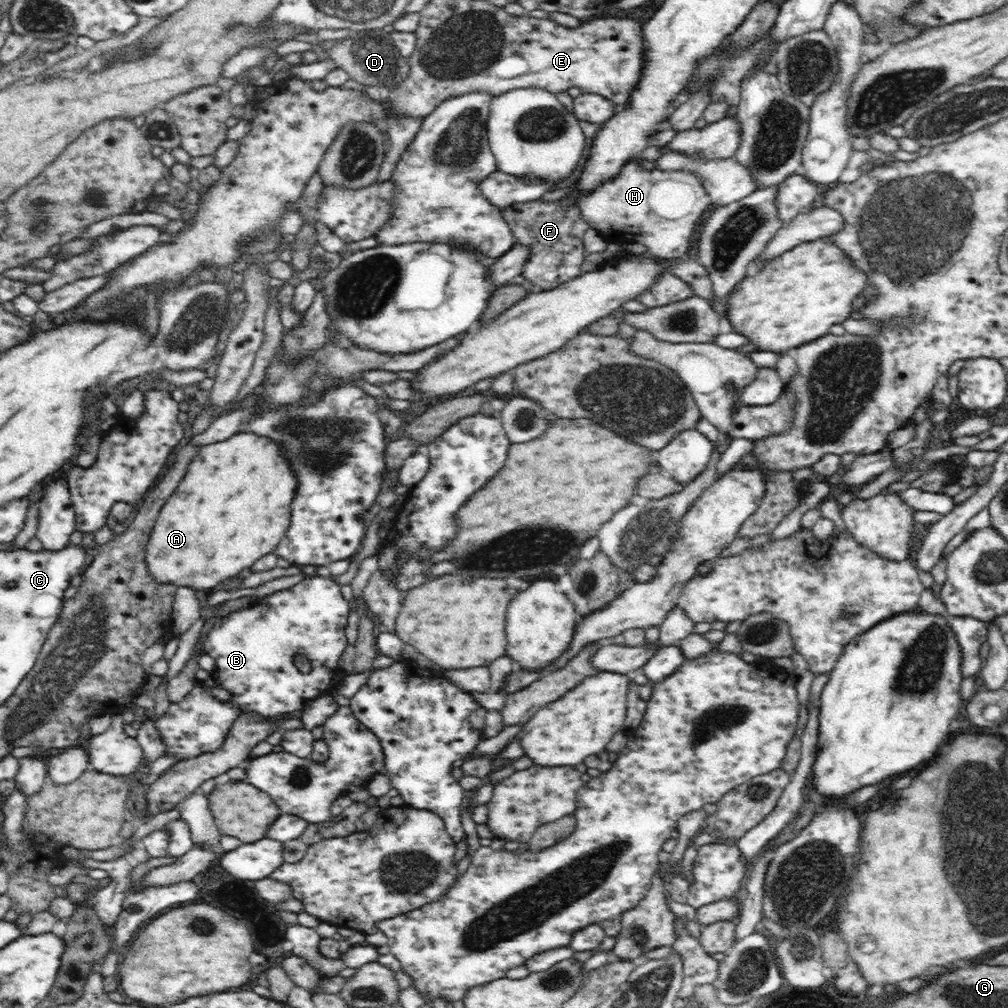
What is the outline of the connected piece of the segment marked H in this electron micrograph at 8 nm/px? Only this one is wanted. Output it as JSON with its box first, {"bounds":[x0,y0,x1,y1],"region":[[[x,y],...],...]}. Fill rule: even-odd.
{"bounds":[580,144,713,258],"region":[[[651,144],[642,154],[632,158],[624,166],[624,172],[582,198],[580,213],[594,230],[602,232],[608,243],[614,242],[614,238],[621,244],[638,242],[655,256],[679,258],[688,251],[700,216],[713,202],[695,174],[685,170],[643,169],[640,160],[655,162],[658,152],[658,147]]]}

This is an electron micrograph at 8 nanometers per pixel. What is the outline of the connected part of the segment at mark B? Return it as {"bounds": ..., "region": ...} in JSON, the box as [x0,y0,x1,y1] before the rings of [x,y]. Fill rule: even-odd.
{"bounds":[204,577,353,717],"region":[[[306,577],[289,590],[280,590],[266,596],[268,604],[238,609],[226,618],[220,618],[210,628],[204,641],[204,650],[215,660],[214,675],[220,687],[231,693],[232,703],[243,711],[256,711],[262,717],[279,717],[302,708],[310,699],[328,692],[342,684],[347,673],[338,667],[338,660],[347,645],[346,630],[348,613],[353,603],[347,602],[341,593],[341,586],[331,578]],[[296,654],[304,654],[311,662],[311,671],[302,673],[294,663]]]}

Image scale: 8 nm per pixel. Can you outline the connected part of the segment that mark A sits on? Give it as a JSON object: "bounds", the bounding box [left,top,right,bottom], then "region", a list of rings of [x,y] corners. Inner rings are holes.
{"bounds":[144,434,292,590],"region":[[[236,434],[224,442],[216,442],[216,444],[208,444],[203,446],[199,454],[191,461],[188,466],[186,476],[182,478],[180,486],[176,488],[176,492],[166,499],[162,506],[160,516],[156,518],[156,524],[149,533],[148,542],[145,544],[144,561],[147,564],[148,573],[151,574],[153,581],[158,586],[174,586],[190,587],[193,590],[217,590],[216,586],[236,574],[240,574],[244,568],[250,568],[258,558],[274,552],[274,548],[280,544],[280,540],[286,536],[289,528],[288,502],[292,502],[292,474],[288,474],[288,466],[284,466],[284,462],[280,462],[280,458],[276,458],[276,446],[272,446],[272,442],[264,442],[264,438],[252,438],[252,434]]]}

